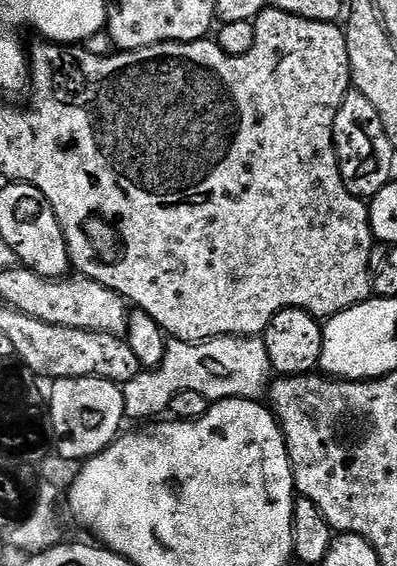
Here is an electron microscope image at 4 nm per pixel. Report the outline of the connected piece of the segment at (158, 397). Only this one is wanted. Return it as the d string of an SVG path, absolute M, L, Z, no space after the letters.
M226 335L219 339L205 339L202 343L169 342L160 366L134 377L131 383L123 384L122 390L127 410L144 419L140 421L152 421L163 416L160 414L187 391L192 395L201 395L207 401L259 400L273 375L263 338Z

